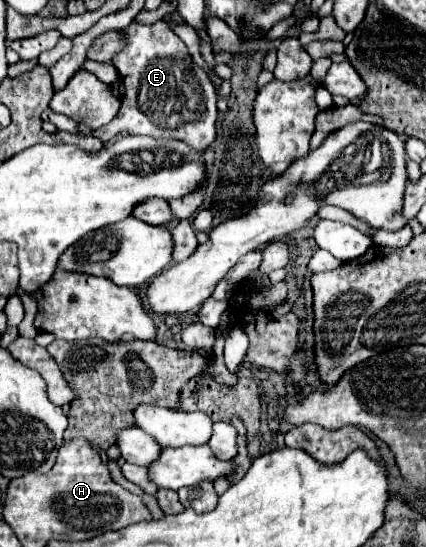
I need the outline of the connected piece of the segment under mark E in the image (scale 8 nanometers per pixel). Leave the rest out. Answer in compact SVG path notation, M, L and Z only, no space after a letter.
M131 23L121 31L125 47L113 57L113 65L125 85L117 117L93 131L103 143L121 131L129 135L149 135L155 139L179 139L195 147L201 155L215 141L217 99L205 71L191 59L187 45L163 23Z

